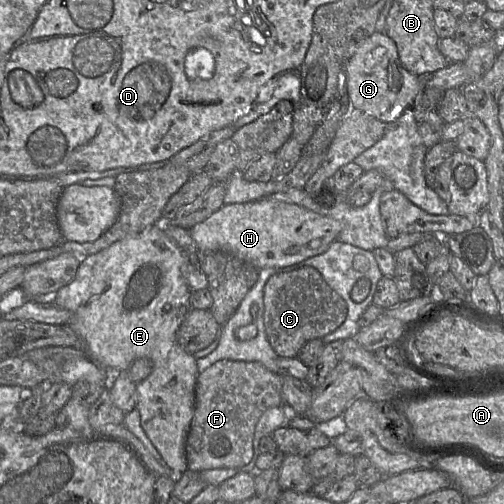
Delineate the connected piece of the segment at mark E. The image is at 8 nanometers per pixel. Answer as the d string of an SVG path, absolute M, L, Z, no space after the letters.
M162 221L158 224L149 226L141 233L122 239L115 242L108 248L90 255L86 258L81 259L80 267L76 273L74 279L67 285L61 287L54 295L49 297L51 301L57 306L66 309L71 314L71 319L69 325L76 332L81 341L81 348L87 353L87 355L96 361L98 364L104 368L110 370L111 377L116 372L124 371L129 368L133 361L138 358L148 358L153 363L153 369L150 375L144 380L140 381L136 385L137 394L137 404L136 408L140 413L140 423L153 443L158 452L160 453L162 459L166 465L173 469L174 471L183 473L188 469L187 459L186 459L186 438L190 429L191 420L194 415L195 407L195 386L197 381L197 376L199 374L196 358L193 355L187 353L177 342L176 334L177 331L184 320L185 316L189 312L191 307L191 293L192 290L189 288L186 282L186 262L187 258L182 250L166 235L164 232L164 225Z

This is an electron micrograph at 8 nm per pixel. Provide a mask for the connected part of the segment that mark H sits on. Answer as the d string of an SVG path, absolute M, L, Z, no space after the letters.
M271 199L224 204L190 230L198 250L221 251L250 263L259 270L284 268L324 253L342 229L339 221L306 208Z

